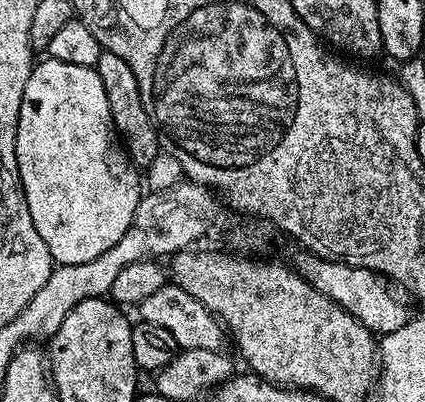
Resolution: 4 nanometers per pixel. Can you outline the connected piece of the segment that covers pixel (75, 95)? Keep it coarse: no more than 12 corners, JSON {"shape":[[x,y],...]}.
{"shape":[[95,68],[22,91],[20,185],[53,262],[126,235],[142,177]]}

